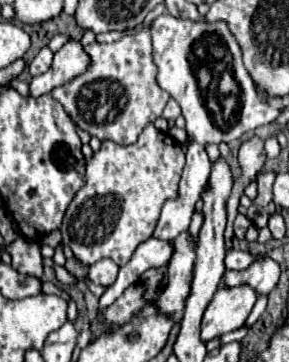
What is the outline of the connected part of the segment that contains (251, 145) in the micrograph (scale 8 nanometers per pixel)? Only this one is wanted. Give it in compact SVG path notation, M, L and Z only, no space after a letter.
M252 137L248 139L246 143L242 143L240 147L240 153L238 153L238 163L242 167L242 175L234 181L234 189L232 189L232 195L228 199L228 223L232 225L238 211L238 201L246 189L246 185L258 175L258 171L264 167L264 161L266 161L266 151L264 151L264 141L260 137Z

